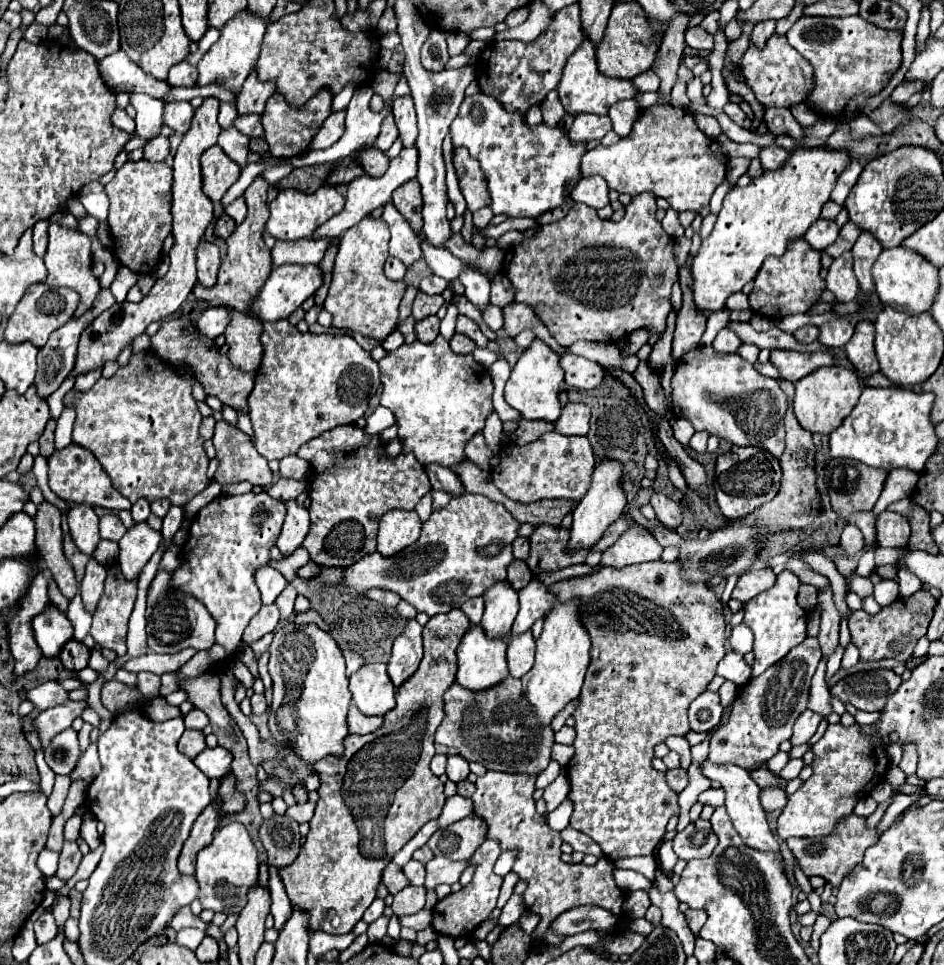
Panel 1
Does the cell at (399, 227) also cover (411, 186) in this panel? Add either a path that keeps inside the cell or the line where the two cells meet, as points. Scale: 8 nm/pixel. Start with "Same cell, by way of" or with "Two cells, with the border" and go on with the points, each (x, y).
Two cells, with the border (391, 202), (394, 204), (394, 207), (396, 207), (396, 209), (406, 218), (406, 221), (410, 223), (412, 229), (417, 234), (419, 234)

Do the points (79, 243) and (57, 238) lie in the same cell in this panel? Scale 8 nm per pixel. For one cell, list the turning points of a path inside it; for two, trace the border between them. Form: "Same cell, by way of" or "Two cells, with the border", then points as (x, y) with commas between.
Same cell, by way of (68, 243)

